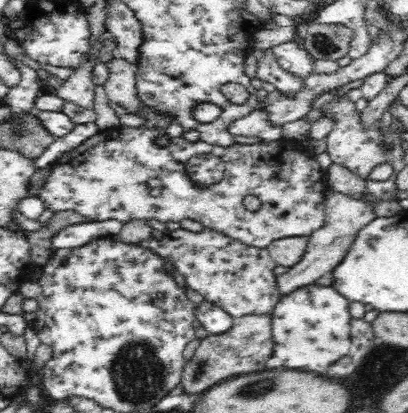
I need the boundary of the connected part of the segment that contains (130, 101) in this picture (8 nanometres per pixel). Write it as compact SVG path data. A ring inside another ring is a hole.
M112 56L107 59L107 65L109 65L109 78L102 85L107 99L121 106L127 114L139 115L144 107L136 90L139 67Z

